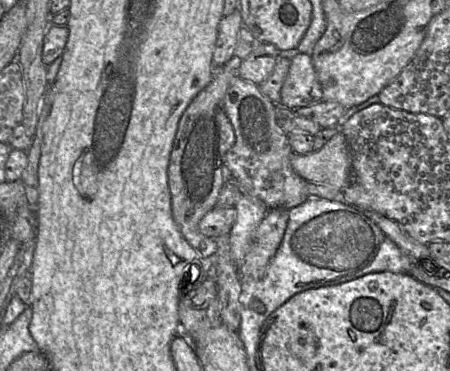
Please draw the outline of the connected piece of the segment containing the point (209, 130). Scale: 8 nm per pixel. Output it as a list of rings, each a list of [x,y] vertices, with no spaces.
[[[236,62],[213,67],[210,82],[192,99],[179,119],[168,163],[173,219],[186,241],[205,258],[215,254],[217,244],[214,238],[200,233],[198,224],[207,212],[216,207],[226,180],[224,157],[234,144],[235,134],[225,112],[224,97],[235,74]]]

